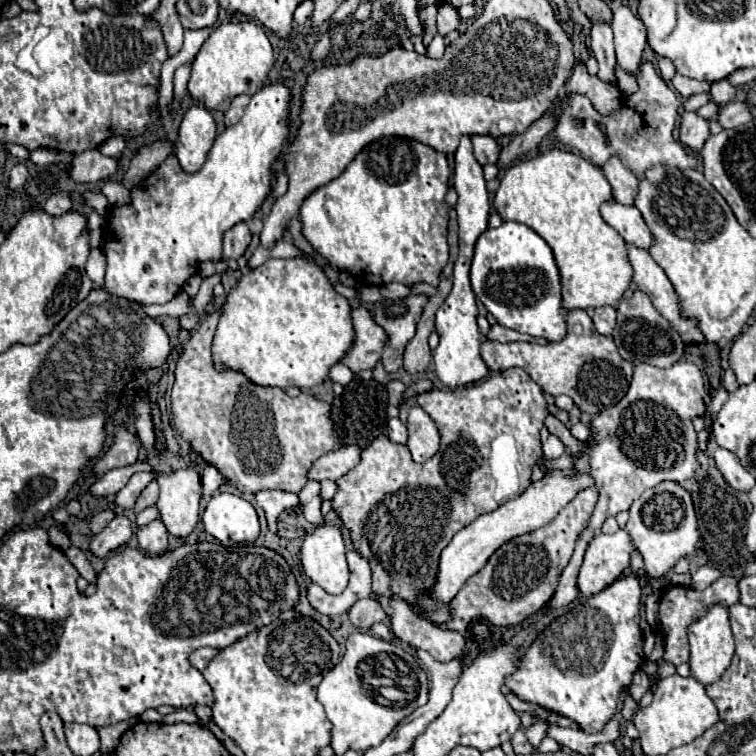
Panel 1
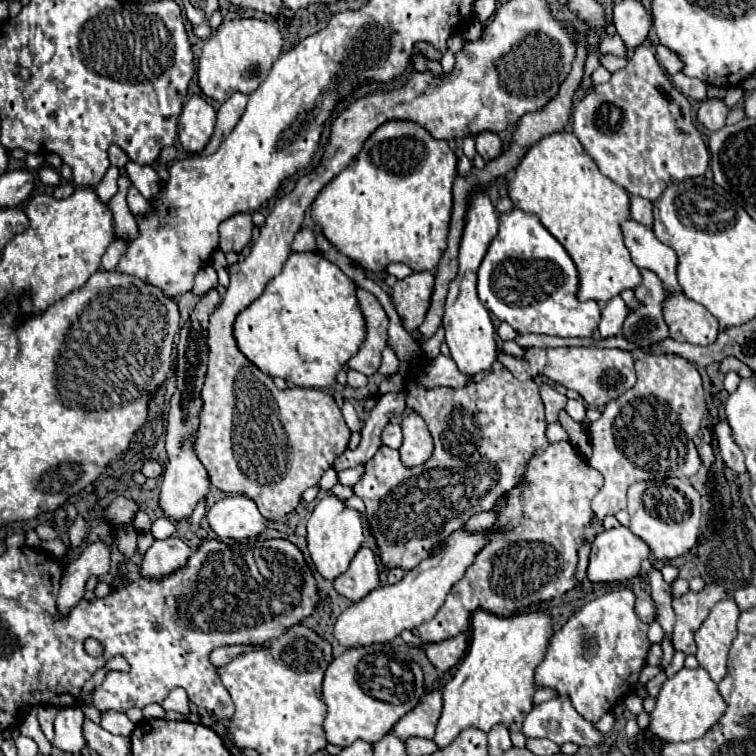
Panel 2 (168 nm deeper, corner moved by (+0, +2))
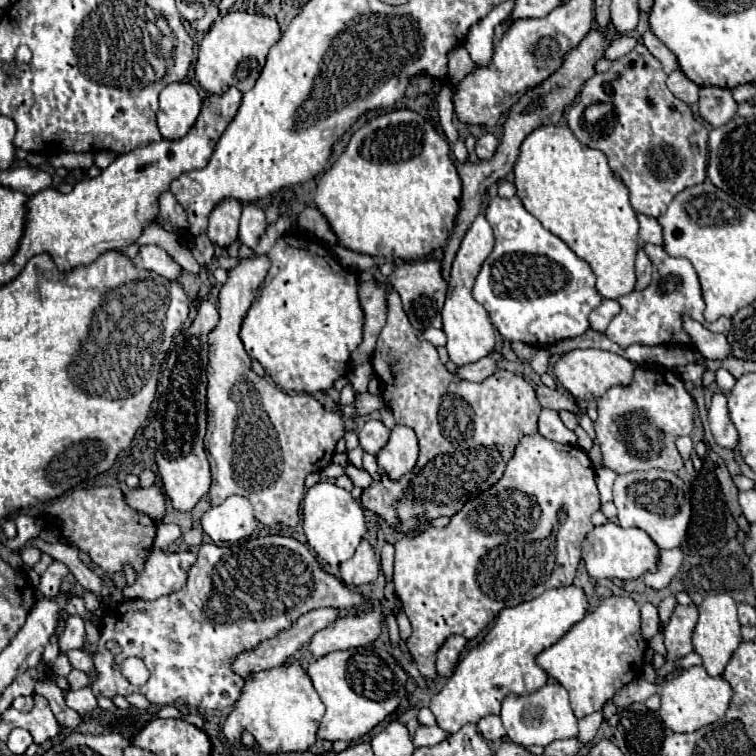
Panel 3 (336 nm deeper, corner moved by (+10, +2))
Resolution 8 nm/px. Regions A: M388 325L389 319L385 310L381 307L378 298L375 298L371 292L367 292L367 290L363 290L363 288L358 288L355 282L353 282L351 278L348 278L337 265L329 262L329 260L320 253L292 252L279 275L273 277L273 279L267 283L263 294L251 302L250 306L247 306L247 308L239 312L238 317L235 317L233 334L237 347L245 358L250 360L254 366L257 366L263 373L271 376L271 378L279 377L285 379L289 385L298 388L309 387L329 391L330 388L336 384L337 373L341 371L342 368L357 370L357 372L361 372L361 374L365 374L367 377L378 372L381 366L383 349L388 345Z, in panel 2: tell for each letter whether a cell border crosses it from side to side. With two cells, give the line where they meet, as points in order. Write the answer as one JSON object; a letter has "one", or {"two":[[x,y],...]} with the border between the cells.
{"A":{"two":[[357,286],[354,295],[364,319],[365,336],[356,352],[346,362],[347,367]]}}

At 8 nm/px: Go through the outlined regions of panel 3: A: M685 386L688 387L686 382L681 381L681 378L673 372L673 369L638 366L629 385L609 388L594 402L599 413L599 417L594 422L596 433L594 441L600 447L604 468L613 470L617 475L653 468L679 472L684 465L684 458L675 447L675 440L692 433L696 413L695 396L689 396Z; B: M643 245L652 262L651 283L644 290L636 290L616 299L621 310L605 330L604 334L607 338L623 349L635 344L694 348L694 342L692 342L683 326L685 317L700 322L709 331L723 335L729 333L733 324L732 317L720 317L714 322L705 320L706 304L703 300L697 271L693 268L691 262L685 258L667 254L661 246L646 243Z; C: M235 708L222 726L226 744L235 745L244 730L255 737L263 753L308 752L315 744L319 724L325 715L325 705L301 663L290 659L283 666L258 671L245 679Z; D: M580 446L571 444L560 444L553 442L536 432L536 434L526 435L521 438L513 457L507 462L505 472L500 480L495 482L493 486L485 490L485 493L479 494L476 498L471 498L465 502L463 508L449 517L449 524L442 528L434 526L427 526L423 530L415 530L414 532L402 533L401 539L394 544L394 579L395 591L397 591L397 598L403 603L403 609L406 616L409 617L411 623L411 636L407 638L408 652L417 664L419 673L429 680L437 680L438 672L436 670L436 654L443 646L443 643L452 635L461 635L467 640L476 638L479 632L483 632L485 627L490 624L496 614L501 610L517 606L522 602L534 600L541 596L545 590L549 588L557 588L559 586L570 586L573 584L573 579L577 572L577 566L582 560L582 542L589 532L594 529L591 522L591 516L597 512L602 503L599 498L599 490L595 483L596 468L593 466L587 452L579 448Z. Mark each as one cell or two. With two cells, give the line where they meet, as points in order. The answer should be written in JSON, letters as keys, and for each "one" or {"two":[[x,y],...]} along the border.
{"A":"one","B":"one","C":"one","D":"one"}

